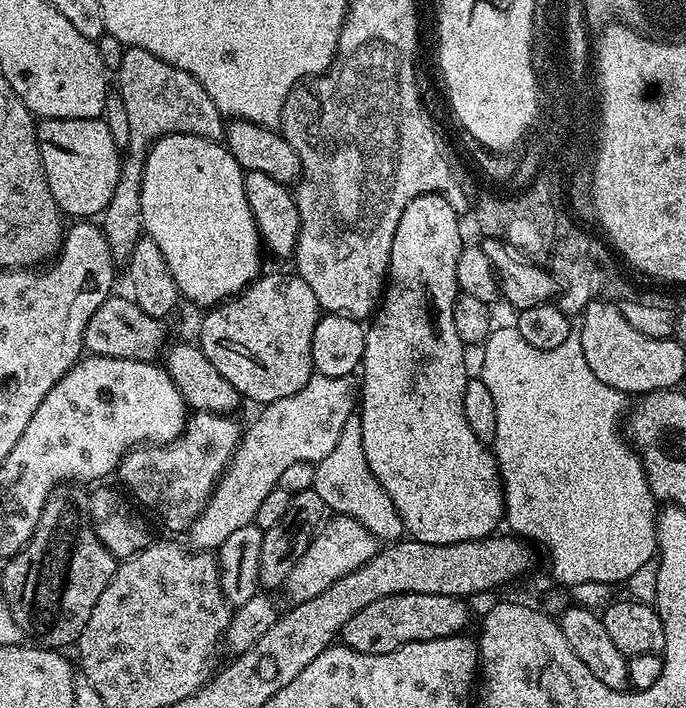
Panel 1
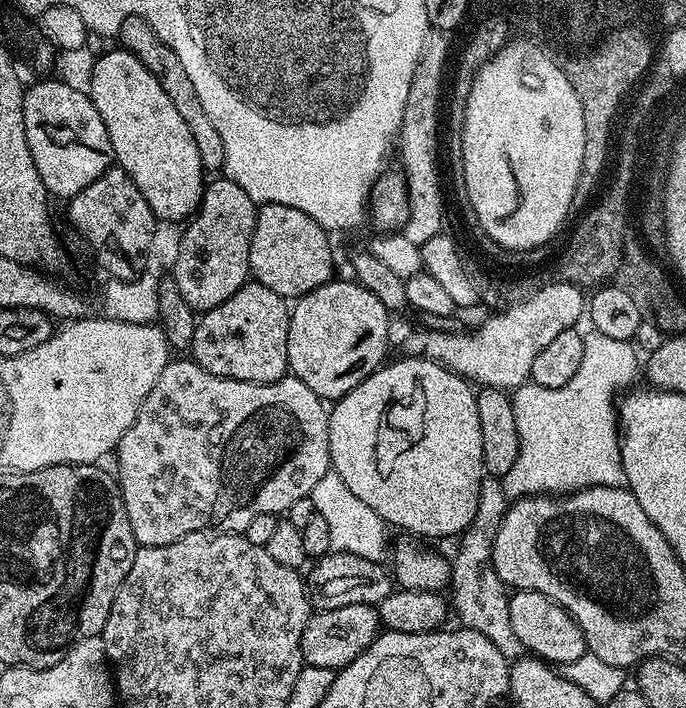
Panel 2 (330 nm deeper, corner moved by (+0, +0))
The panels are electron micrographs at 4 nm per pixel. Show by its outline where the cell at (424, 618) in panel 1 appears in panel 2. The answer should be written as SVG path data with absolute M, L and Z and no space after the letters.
M371 604L313 611L311 618L306 622L306 630L302 630L300 649L304 655L304 663L309 668L345 668L350 662L354 662L354 658L358 658L358 654L362 654L373 644L381 631L380 615Z

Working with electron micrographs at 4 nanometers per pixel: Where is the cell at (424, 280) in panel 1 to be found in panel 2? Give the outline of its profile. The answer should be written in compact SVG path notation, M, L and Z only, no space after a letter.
M399 358L391 364L383 366L371 372L369 376L354 390L350 390L331 405L328 413L328 445L330 446L331 471L337 472L346 482L346 486L374 514L378 514L384 523L393 529L401 528L401 533L411 534L413 537L420 536L453 536L459 537L461 533L474 521L475 511L478 510L479 486L482 485L486 473L482 462L482 426L478 426L478 406L476 405L476 392L473 385L459 376L456 372L435 364L432 360L423 358Z

